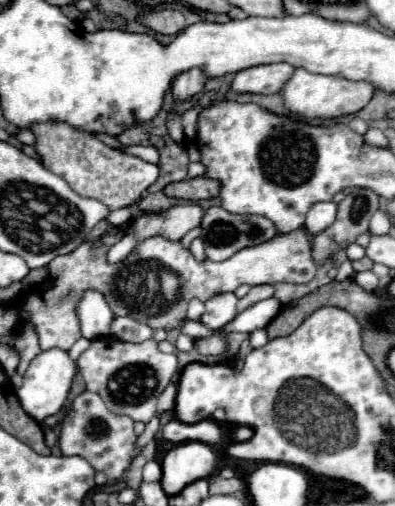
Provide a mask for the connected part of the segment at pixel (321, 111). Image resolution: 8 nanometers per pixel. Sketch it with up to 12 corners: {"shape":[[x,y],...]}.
{"shape":[[311,74],[283,86],[289,112],[327,120],[363,110],[369,82]]}

